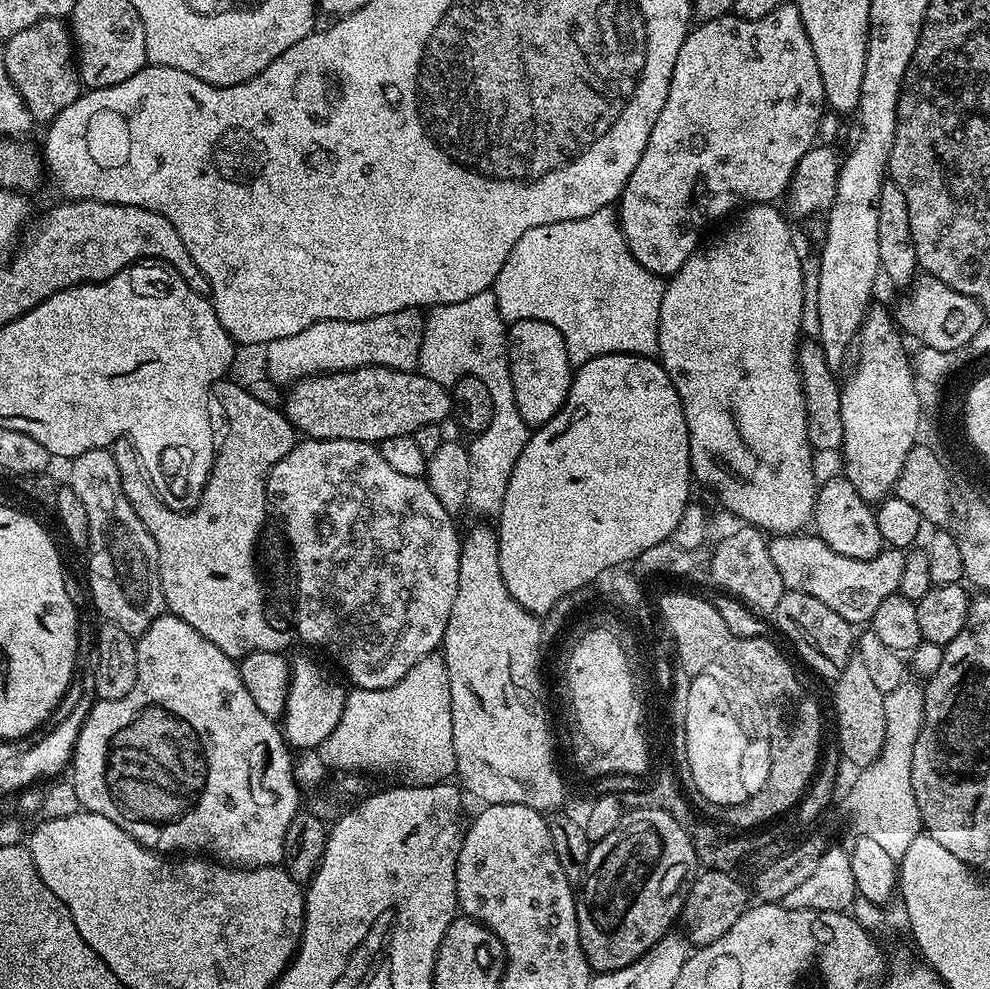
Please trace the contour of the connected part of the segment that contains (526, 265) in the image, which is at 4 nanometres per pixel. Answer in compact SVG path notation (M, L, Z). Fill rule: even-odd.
M611 207L598 210L586 218L574 218L566 222L550 222L546 226L534 226L514 242L514 250L510 250L510 258L502 262L502 270L498 270L498 278L490 291L496 295L496 309L502 314L505 322L513 322L520 319L540 319L548 322L562 334L565 339L565 348L568 351L569 362L573 366L579 366L590 362L590 358L598 358L602 354L634 354L635 356L655 357L659 353L658 346L658 318L662 310L662 298L664 297L665 281L656 276L632 257L632 251L628 248L626 238L620 229L620 221L617 213Z

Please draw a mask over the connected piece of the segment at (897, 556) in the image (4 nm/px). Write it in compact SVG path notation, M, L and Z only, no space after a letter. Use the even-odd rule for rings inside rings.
M793 534L790 536L773 535L768 540L770 558L774 558L774 567L782 574L782 582L789 592L810 594L818 598L825 606L830 606L846 622L853 626L867 625L874 610L886 598L897 595L902 582L902 566L905 553L899 548L885 547L878 555L869 560L846 558L838 550L830 550L815 534Z

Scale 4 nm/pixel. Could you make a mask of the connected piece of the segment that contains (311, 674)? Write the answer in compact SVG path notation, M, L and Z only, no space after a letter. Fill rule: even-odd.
M308 656L293 659L290 664L288 697L282 717L284 739L293 749L319 749L320 743L327 738L330 730L338 726L338 718L344 709L345 689L340 689L314 661Z

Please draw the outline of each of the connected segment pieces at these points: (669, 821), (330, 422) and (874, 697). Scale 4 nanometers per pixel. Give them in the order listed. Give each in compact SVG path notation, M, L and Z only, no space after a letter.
M634 808L625 811L618 826L614 826L614 830L606 834L606 838L593 843L576 902L578 934L582 950L588 959L588 967L593 973L613 972L622 970L622 966L630 966L668 935L675 925L672 923L675 920L677 923L681 915L684 891L693 875L692 867L697 867L697 864L688 828L677 817L662 809Z
M350 368L342 372L325 372L323 376L307 376L305 380L297 380L287 389L288 397L282 403L282 411L288 421L296 429L297 433L313 440L357 440L367 444L379 445L386 438L398 438L399 436L411 436L418 430L418 426L427 424L443 425L444 419L452 416L452 393L445 385L434 382L430 378L420 375L419 371L395 372L393 368Z
M859 658L848 661L846 670L834 681L836 692L831 693L832 708L836 712L835 733L840 738L840 754L845 761L856 764L857 769L865 768L882 750L886 742L886 710L884 693L878 690L866 662Z

